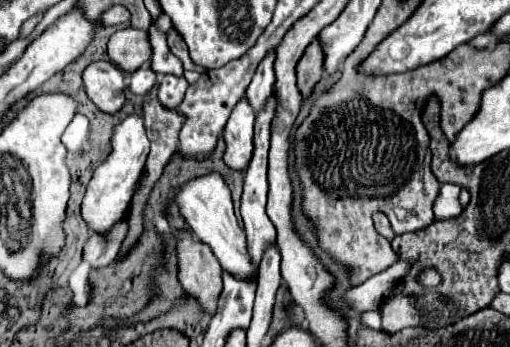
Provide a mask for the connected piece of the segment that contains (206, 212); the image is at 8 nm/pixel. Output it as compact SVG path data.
M209 172L205 176L197 176L183 182L175 190L175 202L193 234L213 250L223 270L229 270L231 274L237 274L241 278L249 278L253 274L253 264L249 262L249 254L245 250L245 232L237 224L237 218L233 214L231 192L219 172Z

